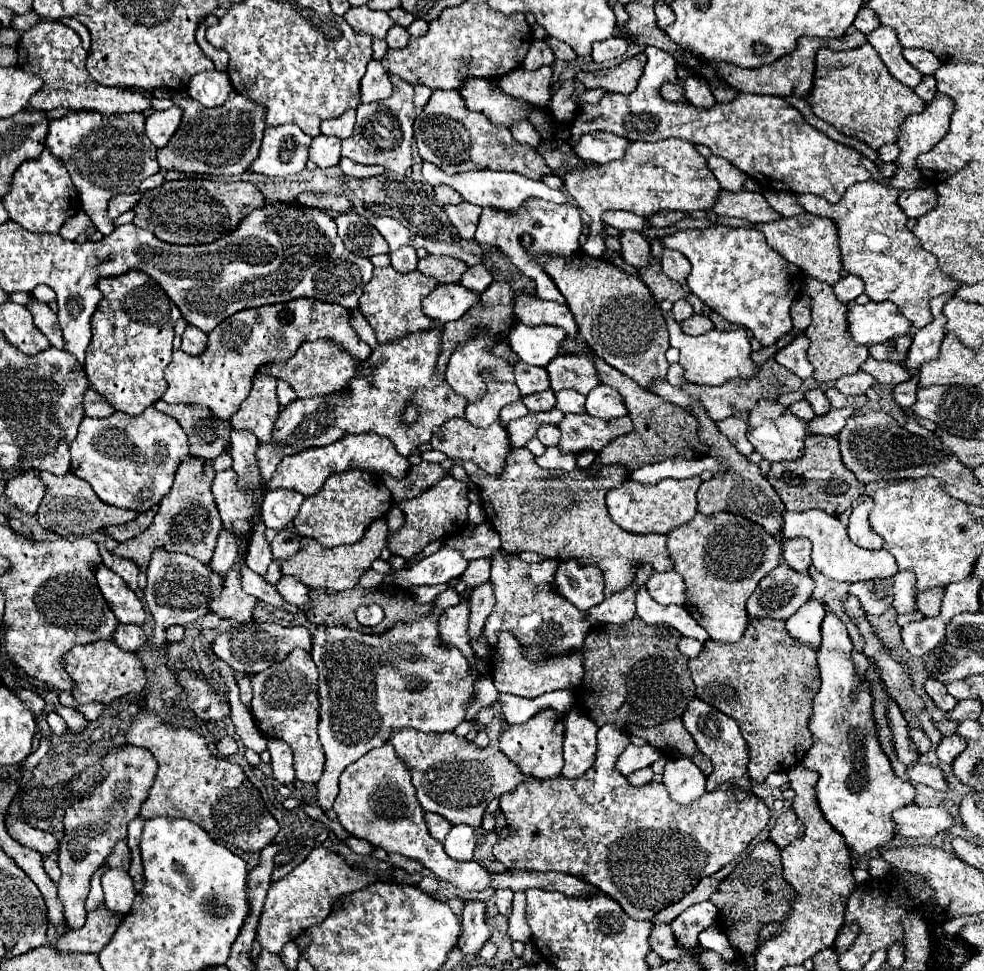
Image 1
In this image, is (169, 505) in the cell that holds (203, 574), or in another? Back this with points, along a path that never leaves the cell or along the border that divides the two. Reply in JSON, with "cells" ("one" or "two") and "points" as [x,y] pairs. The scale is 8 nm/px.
{"cells":"two","points":[[146,570],[150,563],[152,552],[159,547],[165,548],[168,552],[189,554],[200,562],[209,564]]}

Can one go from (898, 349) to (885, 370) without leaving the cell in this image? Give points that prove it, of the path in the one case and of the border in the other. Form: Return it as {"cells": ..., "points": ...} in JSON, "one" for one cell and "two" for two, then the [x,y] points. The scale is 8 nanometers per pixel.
{"cells":"two","points":[[870,356],[879,361],[890,360],[890,362],[904,363]]}

